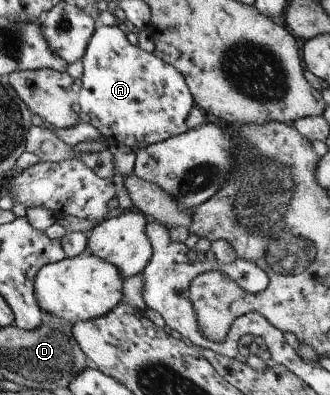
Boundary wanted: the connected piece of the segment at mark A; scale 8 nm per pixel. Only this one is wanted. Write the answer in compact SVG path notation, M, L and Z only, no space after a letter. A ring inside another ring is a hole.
M121 24L94 29L80 60L82 74L77 103L80 111L89 117L89 123L97 129L104 141L113 139L115 143L130 147L135 152L187 130L185 119L189 115L189 109L194 105L194 98L183 76L172 65L162 62L152 53L141 50L139 46L131 45L125 38L125 31Z

